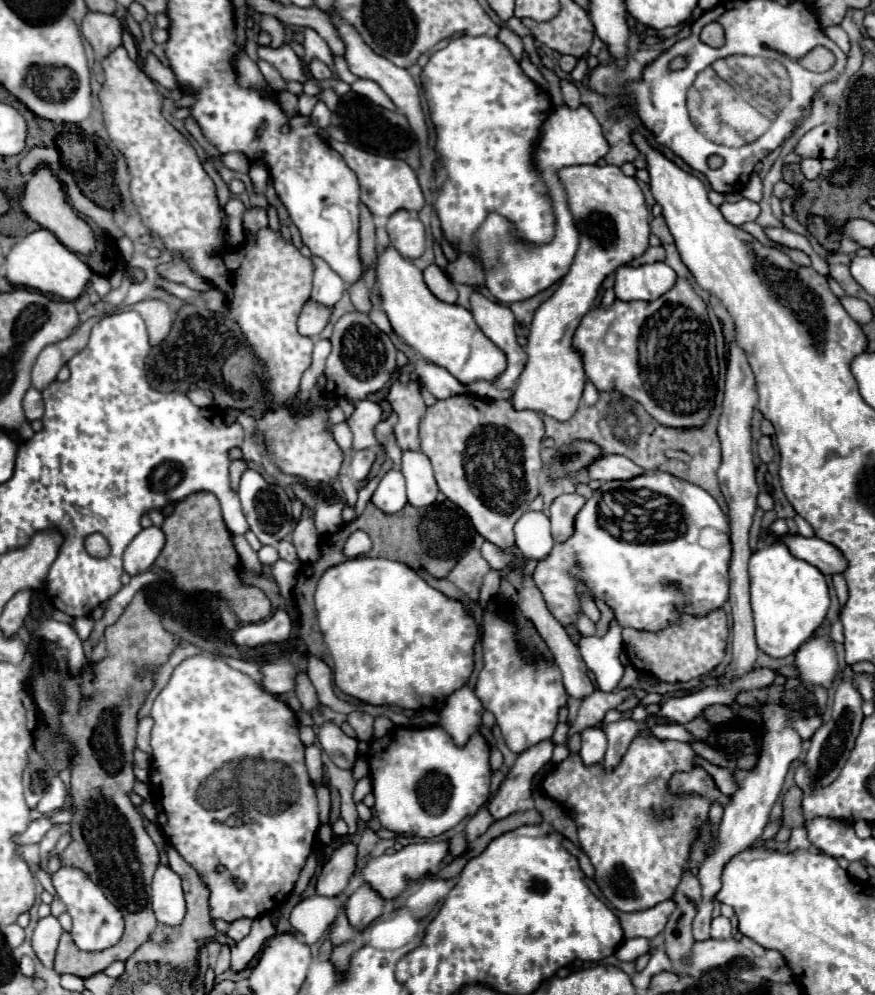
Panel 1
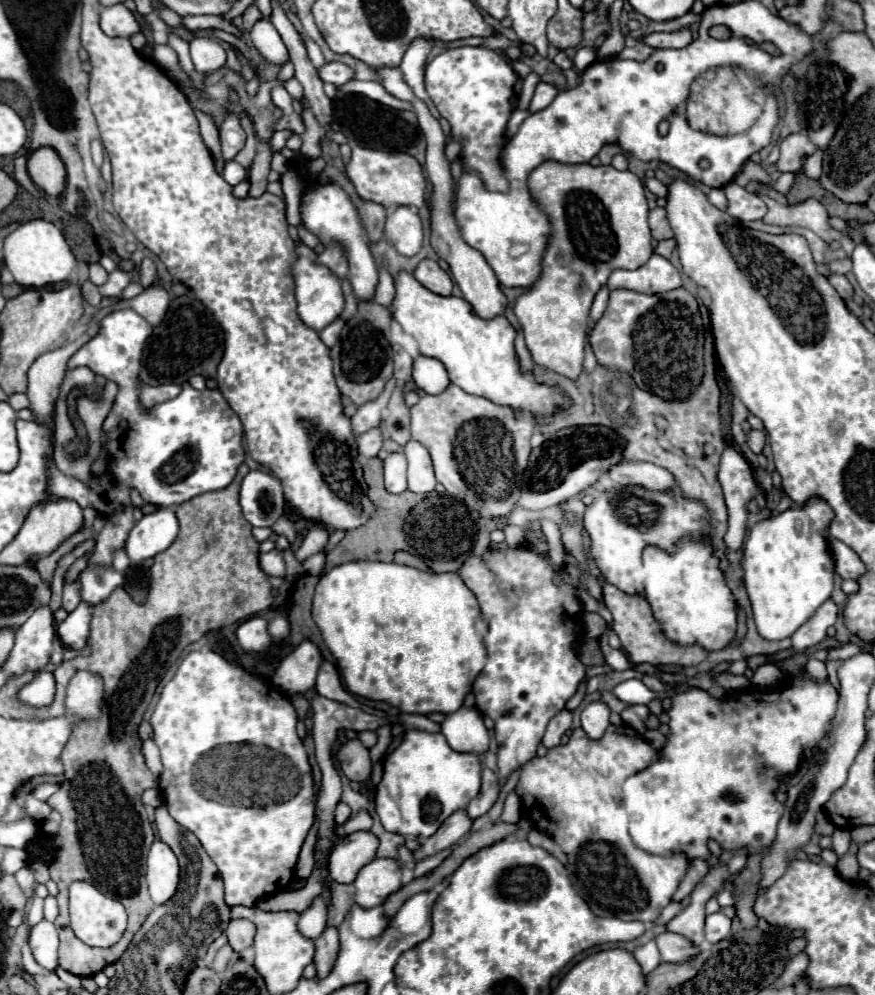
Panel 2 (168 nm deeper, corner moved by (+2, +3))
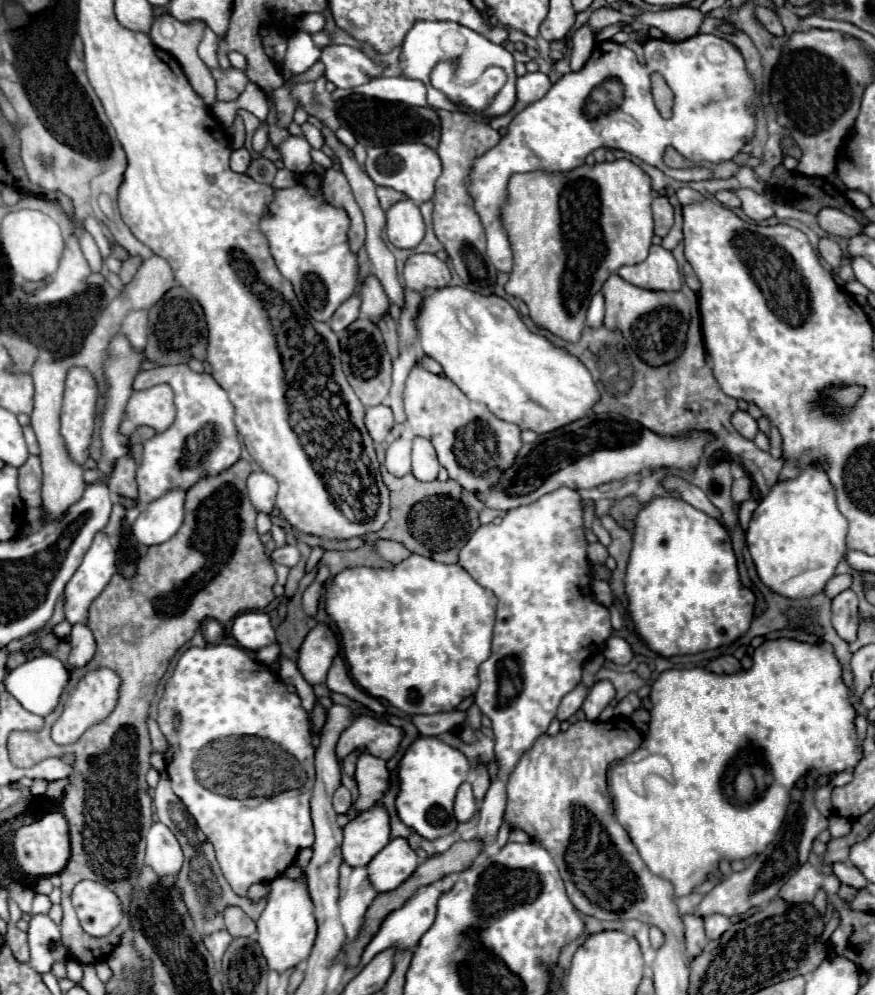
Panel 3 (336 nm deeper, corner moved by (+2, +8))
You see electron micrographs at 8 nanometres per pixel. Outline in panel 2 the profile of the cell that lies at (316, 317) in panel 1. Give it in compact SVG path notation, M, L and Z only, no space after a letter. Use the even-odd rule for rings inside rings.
M296 243L294 247L294 261L290 265L292 277L294 277L294 285L296 285L296 301L298 301L298 315L300 319L316 329L322 331L326 325L330 325L344 309L344 293L340 287L340 279L326 267L320 265L318 255L314 249L306 247L304 243Z

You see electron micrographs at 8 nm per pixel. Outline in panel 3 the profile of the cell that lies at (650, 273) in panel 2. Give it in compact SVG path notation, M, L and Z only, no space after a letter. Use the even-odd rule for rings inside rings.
M652 246L644 262L622 266L618 274L626 282L646 290L680 290L682 286L678 264L672 252L664 250L662 246Z

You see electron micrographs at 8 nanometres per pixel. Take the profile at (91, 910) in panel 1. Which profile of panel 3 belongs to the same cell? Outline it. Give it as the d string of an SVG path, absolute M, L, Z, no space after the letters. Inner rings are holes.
M82 880L74 886L72 904L80 926L94 938L108 936L124 916L120 898L104 884L92 880Z

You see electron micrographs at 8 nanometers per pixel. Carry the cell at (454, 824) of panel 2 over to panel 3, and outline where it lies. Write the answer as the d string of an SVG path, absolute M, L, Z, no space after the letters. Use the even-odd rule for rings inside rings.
M464 782L460 788L458 788L458 794L456 794L456 802L454 802L454 818L462 824L462 822L470 822L476 814L476 802L474 802L474 796L472 796L472 788L468 782Z

